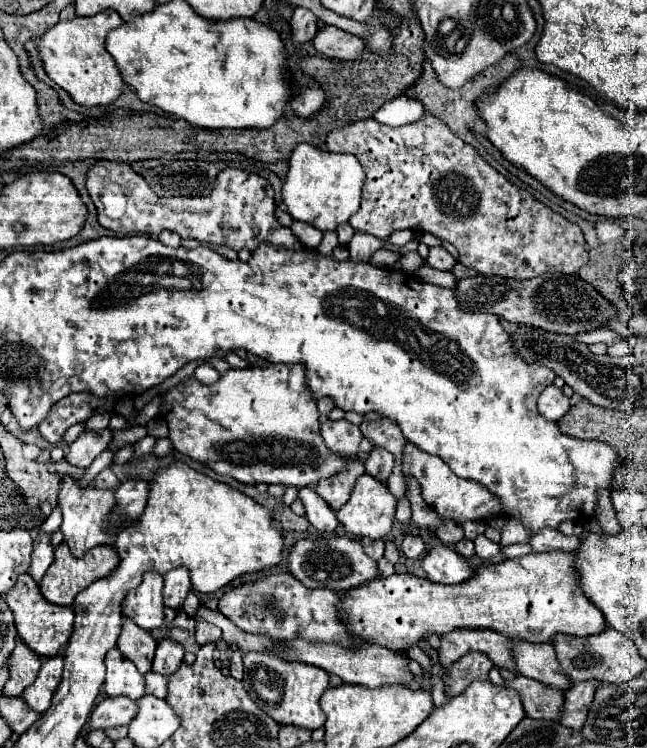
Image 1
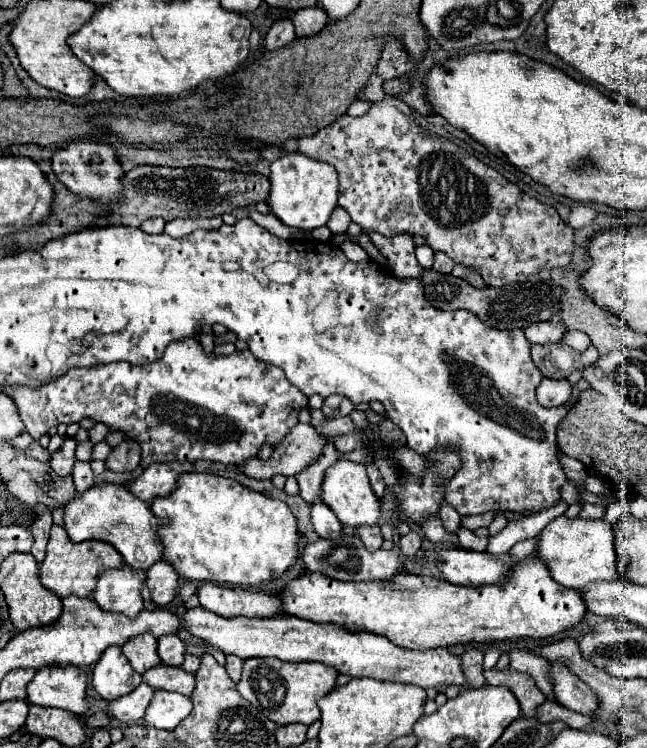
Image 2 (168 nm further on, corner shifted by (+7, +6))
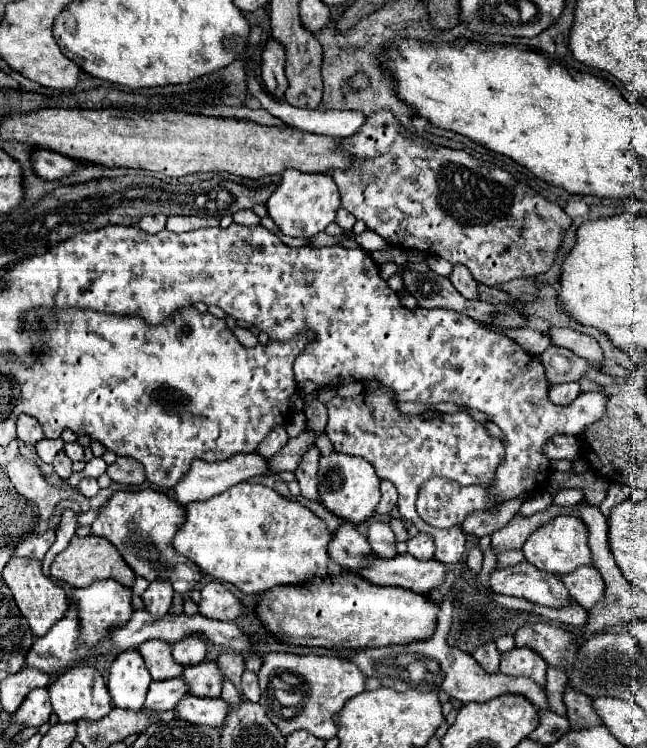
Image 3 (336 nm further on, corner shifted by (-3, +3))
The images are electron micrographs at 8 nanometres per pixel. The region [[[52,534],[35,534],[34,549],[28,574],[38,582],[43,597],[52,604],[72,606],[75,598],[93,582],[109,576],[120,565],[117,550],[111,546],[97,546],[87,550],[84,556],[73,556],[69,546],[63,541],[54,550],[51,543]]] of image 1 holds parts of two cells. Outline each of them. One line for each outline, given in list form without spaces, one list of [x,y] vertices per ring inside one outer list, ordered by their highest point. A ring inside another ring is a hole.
[[[37,532],[35,534],[34,549],[28,574],[38,583],[41,582],[43,575],[54,562],[55,552],[51,538],[52,534],[49,533]]]
[[[63,541],[54,552],[54,562],[49,566],[38,585],[43,597],[52,604],[58,604],[59,606],[72,606],[80,592],[93,584],[93,582],[109,576],[120,565],[119,554],[111,546],[97,546],[87,550],[84,556],[76,557],[73,556],[69,546]]]

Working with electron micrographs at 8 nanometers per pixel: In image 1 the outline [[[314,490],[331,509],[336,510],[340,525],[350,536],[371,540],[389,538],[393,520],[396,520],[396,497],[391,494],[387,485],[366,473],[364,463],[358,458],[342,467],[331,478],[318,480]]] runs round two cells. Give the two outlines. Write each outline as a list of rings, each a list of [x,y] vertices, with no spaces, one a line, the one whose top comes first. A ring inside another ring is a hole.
[[[356,458],[331,478],[318,480],[314,486],[315,493],[319,494],[331,509],[337,511],[346,504],[357,479],[363,473],[366,473],[365,465]]]
[[[367,473],[359,476],[346,504],[336,511],[340,525],[350,536],[357,536],[360,539],[366,537],[371,540],[387,540],[389,538],[393,520],[396,520],[395,514],[396,497],[391,494],[387,485]]]

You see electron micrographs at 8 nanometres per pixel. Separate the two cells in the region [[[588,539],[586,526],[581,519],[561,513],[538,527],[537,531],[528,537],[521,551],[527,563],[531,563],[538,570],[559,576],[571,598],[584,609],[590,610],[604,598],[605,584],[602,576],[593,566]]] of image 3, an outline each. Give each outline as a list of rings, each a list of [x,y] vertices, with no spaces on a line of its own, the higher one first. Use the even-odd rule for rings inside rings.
[[[561,513],[538,527],[537,531],[528,537],[521,551],[525,555],[525,561],[537,567],[538,570],[561,576],[572,573],[579,566],[593,566],[588,539],[586,526],[581,519]]]
[[[579,566],[570,574],[559,576],[571,598],[584,609],[592,609],[605,596],[605,584],[594,566]]]

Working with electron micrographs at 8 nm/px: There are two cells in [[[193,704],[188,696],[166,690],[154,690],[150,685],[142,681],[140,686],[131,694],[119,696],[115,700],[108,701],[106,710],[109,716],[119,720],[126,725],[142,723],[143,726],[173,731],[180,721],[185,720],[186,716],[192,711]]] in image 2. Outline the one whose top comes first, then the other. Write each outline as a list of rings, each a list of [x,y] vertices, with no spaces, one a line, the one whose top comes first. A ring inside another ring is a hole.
[[[142,681],[131,694],[108,701],[106,710],[109,716],[126,725],[136,724],[144,717],[148,704],[151,704],[155,690]]]
[[[156,690],[140,723],[149,728],[173,731],[180,721],[186,719],[192,708],[193,704],[185,694]]]

